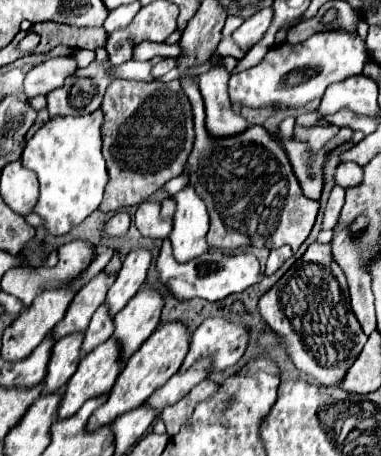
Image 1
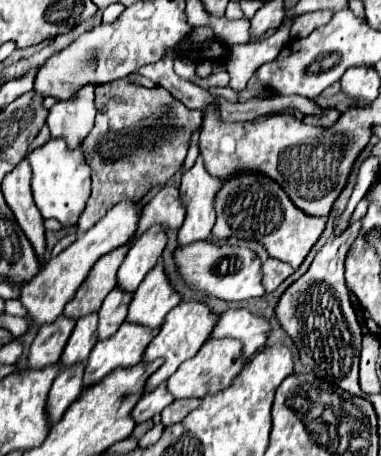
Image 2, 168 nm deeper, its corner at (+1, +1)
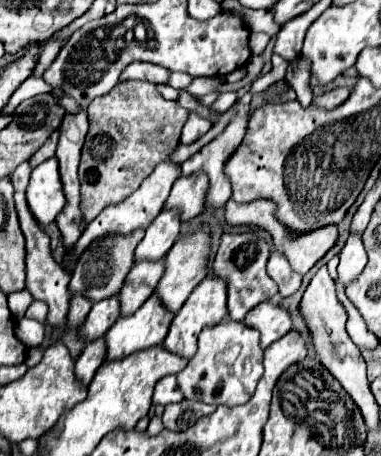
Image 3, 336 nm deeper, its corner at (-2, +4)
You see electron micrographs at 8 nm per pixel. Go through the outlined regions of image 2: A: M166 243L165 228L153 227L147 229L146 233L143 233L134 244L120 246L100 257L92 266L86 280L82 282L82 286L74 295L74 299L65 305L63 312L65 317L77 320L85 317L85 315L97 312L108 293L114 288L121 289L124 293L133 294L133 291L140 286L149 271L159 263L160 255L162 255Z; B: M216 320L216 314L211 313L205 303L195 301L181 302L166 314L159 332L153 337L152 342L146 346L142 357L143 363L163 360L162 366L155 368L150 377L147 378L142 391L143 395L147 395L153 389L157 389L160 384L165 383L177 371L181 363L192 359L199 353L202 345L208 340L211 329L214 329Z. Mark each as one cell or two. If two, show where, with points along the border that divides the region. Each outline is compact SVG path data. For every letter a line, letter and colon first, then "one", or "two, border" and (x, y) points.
A: two, border (129, 245), (116, 271), (116, 287)
B: one

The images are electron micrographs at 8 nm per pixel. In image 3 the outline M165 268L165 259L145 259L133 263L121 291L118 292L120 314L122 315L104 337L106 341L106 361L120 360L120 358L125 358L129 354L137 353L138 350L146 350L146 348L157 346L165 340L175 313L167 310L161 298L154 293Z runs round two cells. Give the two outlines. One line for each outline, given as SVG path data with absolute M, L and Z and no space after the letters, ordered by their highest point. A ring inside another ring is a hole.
M145 259L133 263L121 291L118 292L120 314L129 316L143 306L144 302L154 294L165 268L165 259Z
M154 293L134 314L129 316L121 315L105 334L106 361L120 360L120 358L125 358L129 354L137 353L138 350L146 350L146 348L152 348L152 346L161 344L167 336L174 316L175 313L167 310L161 298Z

